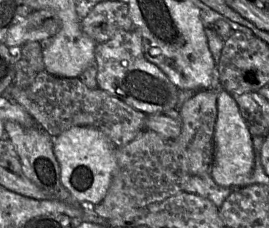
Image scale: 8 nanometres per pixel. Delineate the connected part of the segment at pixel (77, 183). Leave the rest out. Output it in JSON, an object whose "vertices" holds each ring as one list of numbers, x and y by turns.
{"vertices":[[74,126,54,138,54,153,60,165,63,188,53,199,68,201,70,194,76,204,95,206,101,203,112,182,116,168,116,151,105,134,96,127]]}

